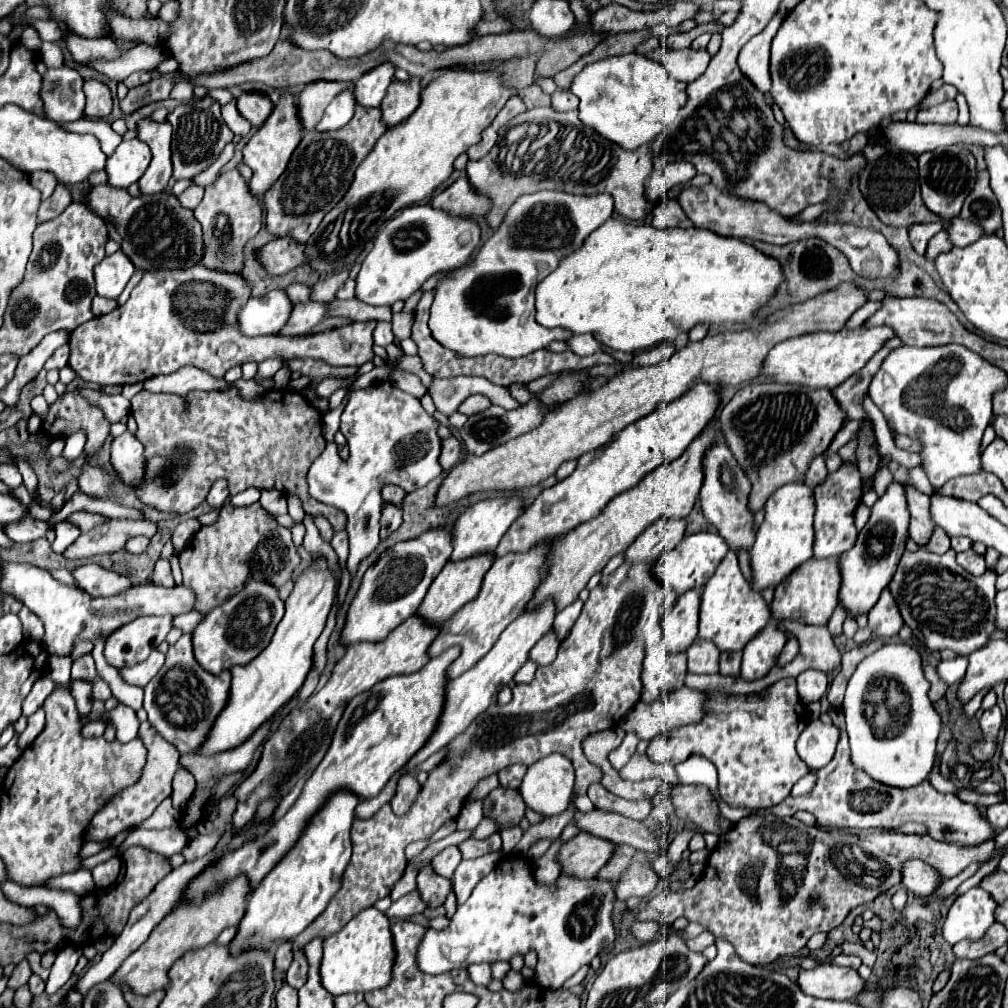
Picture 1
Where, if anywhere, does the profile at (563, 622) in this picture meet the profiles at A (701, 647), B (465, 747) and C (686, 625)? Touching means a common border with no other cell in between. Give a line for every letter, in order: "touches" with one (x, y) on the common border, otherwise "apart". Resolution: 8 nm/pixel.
A: apart
B: touches (574, 623)
C: apart

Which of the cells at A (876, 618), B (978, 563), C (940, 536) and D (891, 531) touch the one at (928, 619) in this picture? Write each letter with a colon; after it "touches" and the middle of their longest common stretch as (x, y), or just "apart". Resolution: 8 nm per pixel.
A: touches (896, 604)
B: touches (966, 570)
C: touches (935, 552)
D: touches (896, 569)

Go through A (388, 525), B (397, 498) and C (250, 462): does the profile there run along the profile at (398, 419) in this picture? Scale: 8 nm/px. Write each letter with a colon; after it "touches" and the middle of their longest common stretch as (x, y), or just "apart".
A: touches (379, 521)
B: touches (391, 485)
C: touches (319, 500)

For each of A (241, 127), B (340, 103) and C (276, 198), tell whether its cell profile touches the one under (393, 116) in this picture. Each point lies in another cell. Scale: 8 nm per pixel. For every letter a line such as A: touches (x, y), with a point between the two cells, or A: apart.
A: apart
B: apart
C: touches (381, 118)

